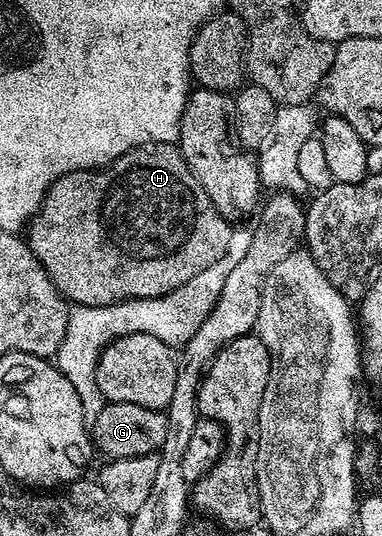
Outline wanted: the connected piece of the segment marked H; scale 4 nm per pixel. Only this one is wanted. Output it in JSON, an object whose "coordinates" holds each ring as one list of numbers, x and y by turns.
{"coordinates":[[154,141,148,145,138,145,125,155,121,155,112,161,110,165,102,169,78,169,72,173,61,175,61,179,54,181,41,203,39,212,26,226,25,240,28,247,37,255,41,267,45,267,47,278,55,284,56,289,67,298,71,305,115,305,119,301,132,301,132,299,149,299,150,297,163,297,172,293,177,287,189,283,193,275,201,275,205,267,213,267,217,259,228,256,231,253,233,240,233,225,227,221,213,207,213,199,205,195,205,187,197,183,193,171,185,163,185,159,179,154,178,144,169,141]]}

